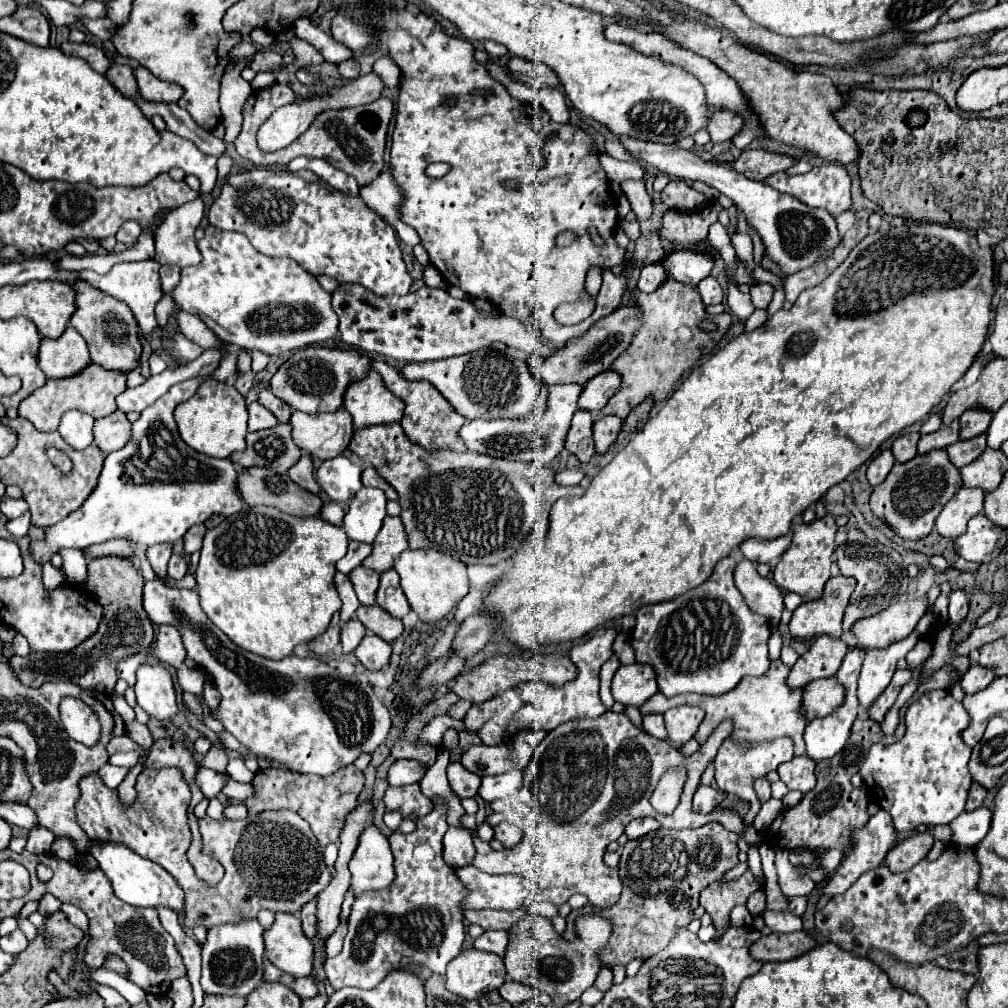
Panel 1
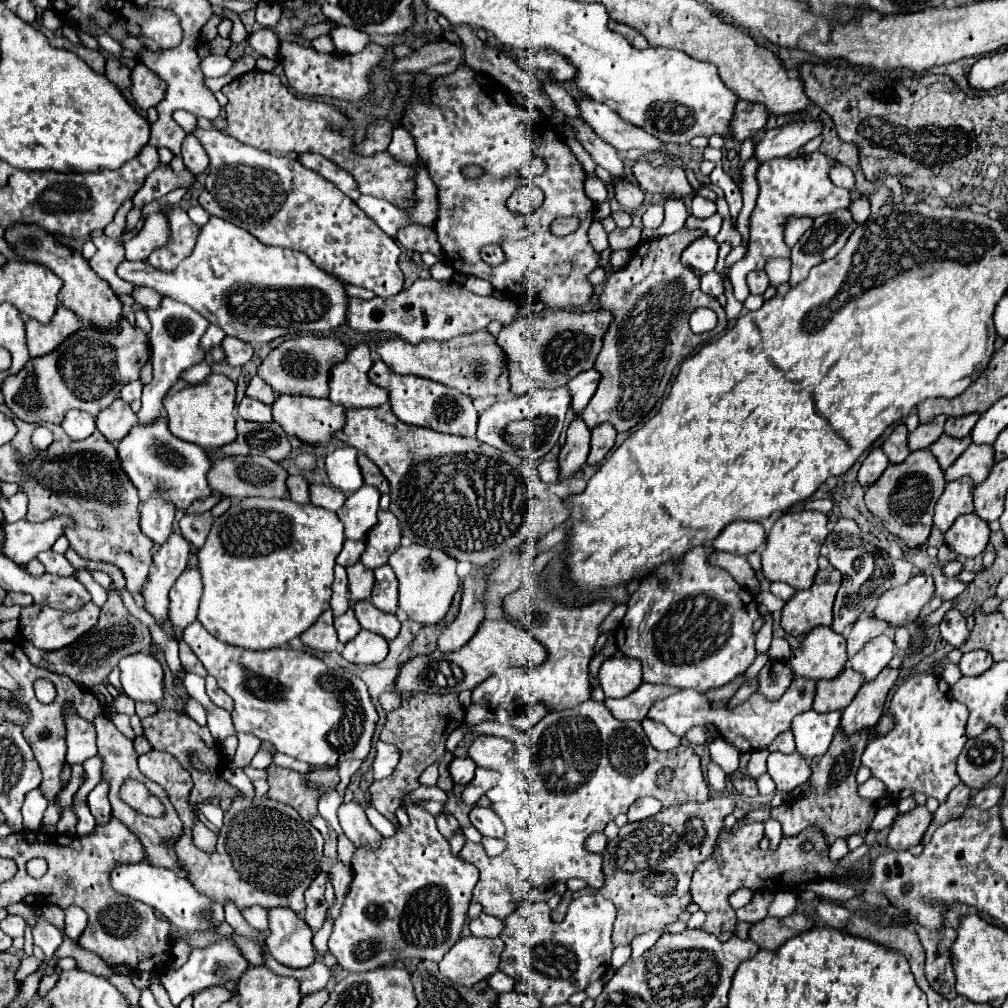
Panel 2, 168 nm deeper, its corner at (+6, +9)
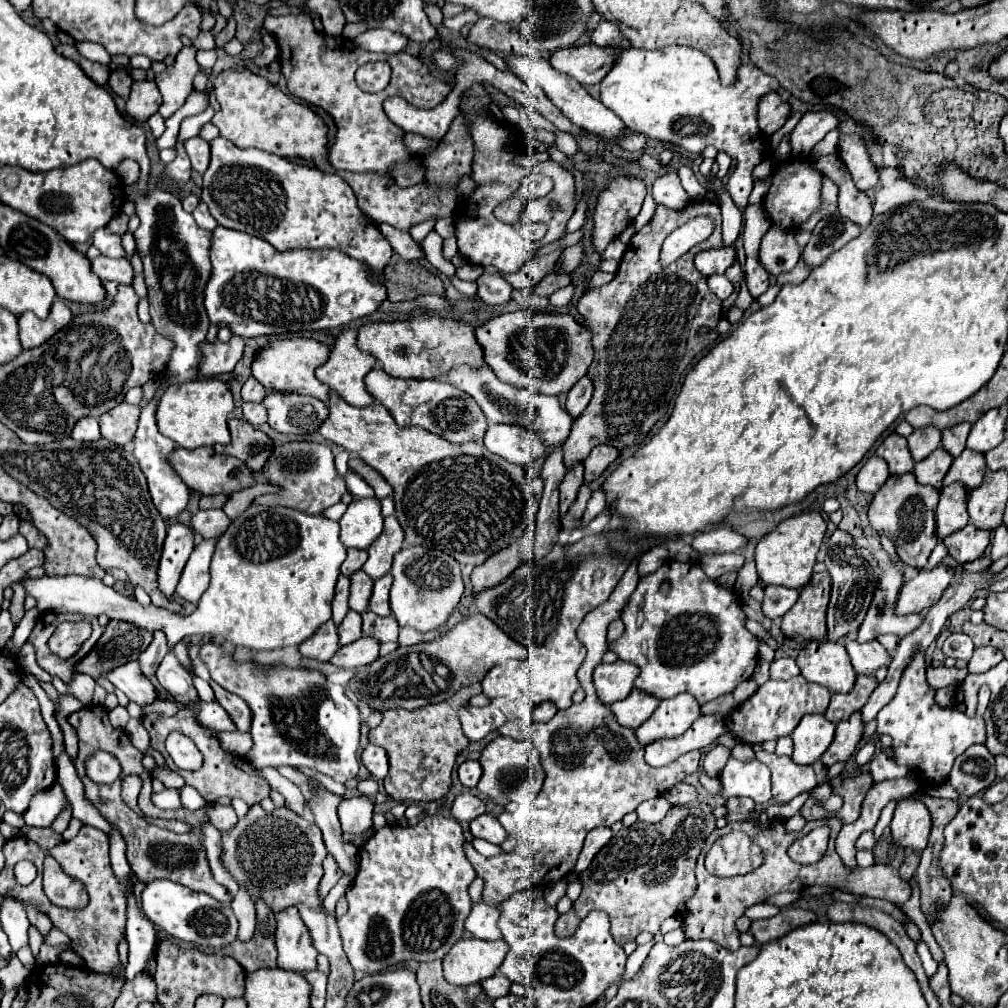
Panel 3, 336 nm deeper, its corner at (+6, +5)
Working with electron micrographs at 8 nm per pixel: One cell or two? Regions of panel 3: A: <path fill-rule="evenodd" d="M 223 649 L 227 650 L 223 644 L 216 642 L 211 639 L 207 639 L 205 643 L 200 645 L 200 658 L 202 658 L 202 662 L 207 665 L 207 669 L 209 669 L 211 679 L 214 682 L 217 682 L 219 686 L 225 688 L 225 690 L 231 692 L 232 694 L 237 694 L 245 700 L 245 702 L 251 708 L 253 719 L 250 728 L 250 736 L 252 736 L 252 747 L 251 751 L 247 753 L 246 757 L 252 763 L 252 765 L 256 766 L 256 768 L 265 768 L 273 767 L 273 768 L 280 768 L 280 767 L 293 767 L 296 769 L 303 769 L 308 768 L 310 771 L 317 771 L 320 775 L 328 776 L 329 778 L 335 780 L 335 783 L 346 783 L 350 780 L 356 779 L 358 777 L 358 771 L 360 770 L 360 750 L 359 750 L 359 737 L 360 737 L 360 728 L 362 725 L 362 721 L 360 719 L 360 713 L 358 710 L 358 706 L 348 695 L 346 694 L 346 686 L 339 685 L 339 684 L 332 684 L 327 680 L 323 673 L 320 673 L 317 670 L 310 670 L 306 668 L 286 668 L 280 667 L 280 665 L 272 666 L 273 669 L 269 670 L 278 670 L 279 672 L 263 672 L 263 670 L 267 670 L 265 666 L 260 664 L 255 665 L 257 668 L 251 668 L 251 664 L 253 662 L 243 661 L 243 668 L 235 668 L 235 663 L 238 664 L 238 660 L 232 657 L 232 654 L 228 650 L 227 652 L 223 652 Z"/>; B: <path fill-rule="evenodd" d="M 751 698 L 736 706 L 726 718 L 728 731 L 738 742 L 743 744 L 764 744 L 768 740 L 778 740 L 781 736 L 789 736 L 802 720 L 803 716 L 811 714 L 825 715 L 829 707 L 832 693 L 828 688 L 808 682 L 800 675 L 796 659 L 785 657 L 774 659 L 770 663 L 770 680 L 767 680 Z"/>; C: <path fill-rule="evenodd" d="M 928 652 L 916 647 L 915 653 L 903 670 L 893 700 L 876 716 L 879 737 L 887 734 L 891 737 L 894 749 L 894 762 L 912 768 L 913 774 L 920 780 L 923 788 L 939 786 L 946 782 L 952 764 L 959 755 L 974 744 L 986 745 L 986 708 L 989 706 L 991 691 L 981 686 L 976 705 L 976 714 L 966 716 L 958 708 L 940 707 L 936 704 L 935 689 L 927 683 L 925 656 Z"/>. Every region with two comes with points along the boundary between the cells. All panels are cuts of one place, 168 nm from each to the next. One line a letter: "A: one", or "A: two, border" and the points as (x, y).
A: one
B: two, border (799, 675), (786, 680), (770, 679)
C: one

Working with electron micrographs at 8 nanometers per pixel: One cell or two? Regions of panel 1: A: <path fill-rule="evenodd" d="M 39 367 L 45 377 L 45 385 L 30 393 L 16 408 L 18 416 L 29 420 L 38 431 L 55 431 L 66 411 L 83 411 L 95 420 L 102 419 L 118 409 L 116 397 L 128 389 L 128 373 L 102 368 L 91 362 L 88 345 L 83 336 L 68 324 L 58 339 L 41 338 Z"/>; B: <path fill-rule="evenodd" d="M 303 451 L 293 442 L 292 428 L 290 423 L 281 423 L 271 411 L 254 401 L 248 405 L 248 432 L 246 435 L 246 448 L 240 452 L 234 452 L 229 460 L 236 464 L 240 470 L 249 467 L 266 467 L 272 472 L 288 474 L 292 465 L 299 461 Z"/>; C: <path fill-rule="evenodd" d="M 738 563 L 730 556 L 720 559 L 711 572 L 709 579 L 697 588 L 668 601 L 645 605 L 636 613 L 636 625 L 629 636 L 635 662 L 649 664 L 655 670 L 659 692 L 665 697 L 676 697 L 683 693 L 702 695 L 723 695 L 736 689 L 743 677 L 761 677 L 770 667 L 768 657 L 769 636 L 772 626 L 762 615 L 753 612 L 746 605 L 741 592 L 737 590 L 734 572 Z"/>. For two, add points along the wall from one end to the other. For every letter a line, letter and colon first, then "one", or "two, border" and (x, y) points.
A: two, border (92, 362), (89, 362), (71, 376), (48, 378)
B: two, border (278, 424), (263, 428), (248, 432)
C: one

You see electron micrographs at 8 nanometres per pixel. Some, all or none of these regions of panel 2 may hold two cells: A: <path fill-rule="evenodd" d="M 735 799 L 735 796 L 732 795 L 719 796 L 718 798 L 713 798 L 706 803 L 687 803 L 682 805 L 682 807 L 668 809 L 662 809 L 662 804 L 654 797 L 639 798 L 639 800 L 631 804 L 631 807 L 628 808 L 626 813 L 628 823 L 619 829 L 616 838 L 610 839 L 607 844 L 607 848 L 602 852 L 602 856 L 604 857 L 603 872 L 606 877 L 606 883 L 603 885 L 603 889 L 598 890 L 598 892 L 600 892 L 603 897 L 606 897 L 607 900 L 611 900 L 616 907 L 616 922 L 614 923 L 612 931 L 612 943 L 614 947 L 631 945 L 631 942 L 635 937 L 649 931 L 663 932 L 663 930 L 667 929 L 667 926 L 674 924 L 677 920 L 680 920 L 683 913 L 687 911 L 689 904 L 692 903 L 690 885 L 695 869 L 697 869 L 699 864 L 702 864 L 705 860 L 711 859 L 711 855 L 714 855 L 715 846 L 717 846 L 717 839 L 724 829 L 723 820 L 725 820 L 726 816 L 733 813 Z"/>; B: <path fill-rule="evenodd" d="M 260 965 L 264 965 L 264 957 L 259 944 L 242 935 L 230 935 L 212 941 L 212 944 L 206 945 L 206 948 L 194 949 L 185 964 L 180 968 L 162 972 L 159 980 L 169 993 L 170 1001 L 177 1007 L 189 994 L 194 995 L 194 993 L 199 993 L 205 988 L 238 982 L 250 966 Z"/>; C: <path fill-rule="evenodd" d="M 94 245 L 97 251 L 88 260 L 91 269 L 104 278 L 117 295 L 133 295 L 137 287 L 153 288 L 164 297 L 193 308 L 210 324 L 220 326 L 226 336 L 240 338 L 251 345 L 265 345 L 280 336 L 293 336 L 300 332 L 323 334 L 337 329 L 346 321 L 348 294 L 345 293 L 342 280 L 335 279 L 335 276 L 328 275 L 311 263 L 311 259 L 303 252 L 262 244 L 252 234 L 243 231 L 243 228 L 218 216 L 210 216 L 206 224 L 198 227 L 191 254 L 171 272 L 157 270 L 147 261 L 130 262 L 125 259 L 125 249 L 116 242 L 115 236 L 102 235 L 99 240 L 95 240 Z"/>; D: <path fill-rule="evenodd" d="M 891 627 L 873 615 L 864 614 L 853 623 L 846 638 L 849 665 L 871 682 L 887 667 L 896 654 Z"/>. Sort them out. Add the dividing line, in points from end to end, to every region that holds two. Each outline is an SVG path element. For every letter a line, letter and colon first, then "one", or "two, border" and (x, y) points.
A: two, border (661, 809), (644, 819), (628, 823)
B: two, border (233, 935), (234, 941), (250, 965)
C: two, border (126, 259), (115, 271), (122, 279), (126, 279), (138, 286)
D: two, border (888, 633), (884, 632), (870, 639), (849, 659)

